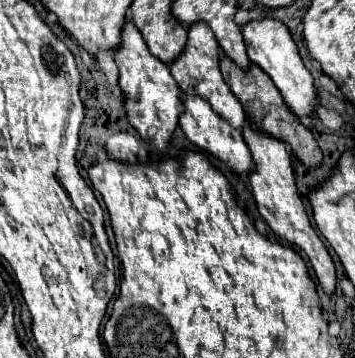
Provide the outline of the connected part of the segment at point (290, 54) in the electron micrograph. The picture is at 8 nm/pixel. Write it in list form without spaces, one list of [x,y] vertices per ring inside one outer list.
[[[260,19],[260,21],[252,21],[246,23],[246,27],[242,29],[244,41],[246,41],[246,49],[248,49],[248,57],[254,65],[258,65],[270,79],[272,83],[278,87],[284,105],[300,119],[310,119],[316,113],[316,105],[318,105],[318,91],[314,87],[314,79],[310,75],[310,71],[304,67],[300,55],[298,55],[298,47],[292,41],[292,35],[288,31],[288,27],[284,23],[278,23],[274,19]]]

